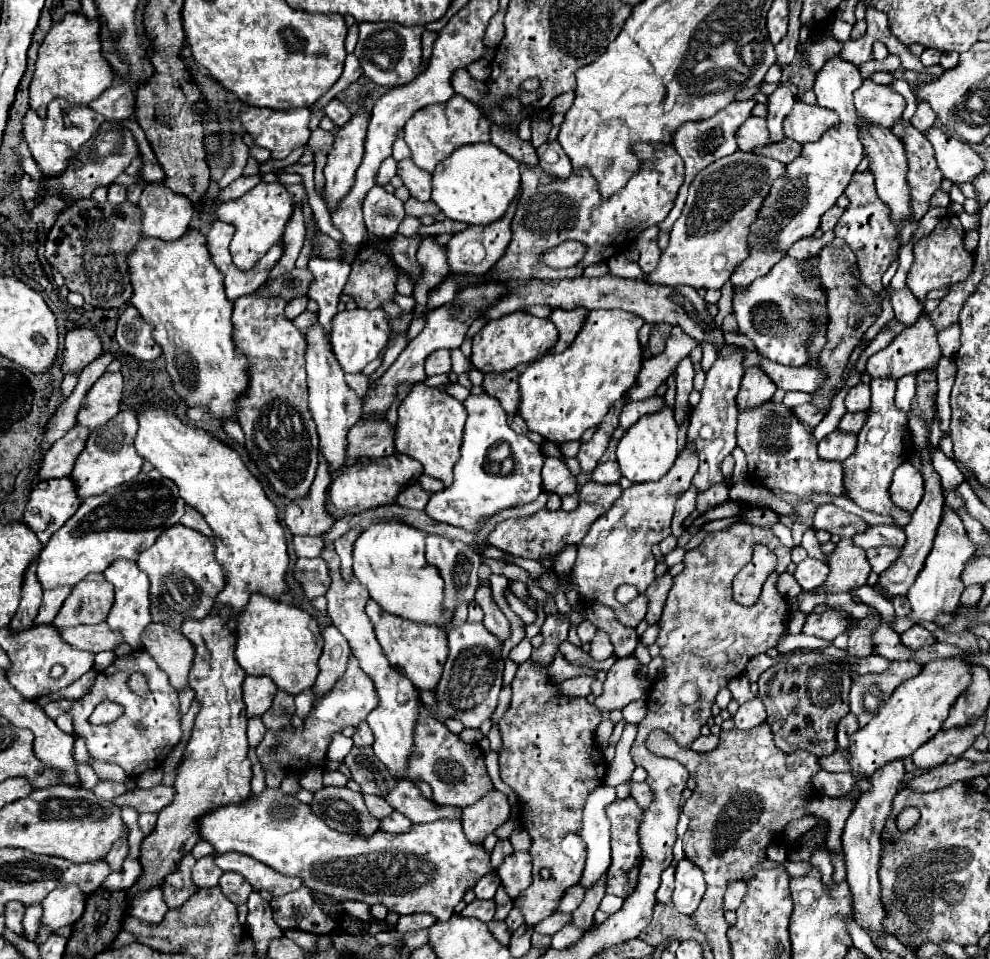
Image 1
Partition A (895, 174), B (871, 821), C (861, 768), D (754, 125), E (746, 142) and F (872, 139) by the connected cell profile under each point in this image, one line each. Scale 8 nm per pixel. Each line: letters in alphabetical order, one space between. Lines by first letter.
A F
B
C
D E

